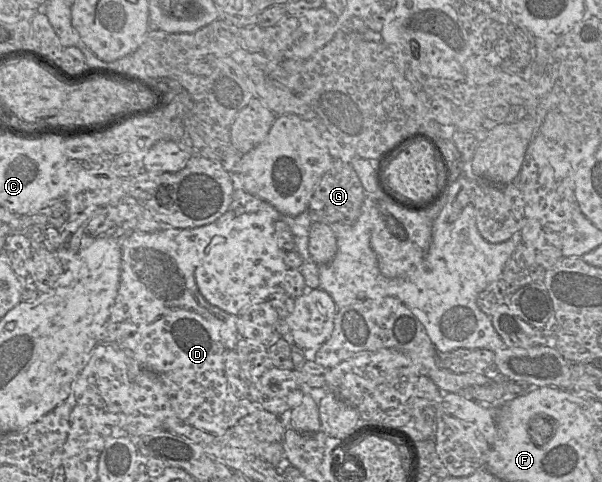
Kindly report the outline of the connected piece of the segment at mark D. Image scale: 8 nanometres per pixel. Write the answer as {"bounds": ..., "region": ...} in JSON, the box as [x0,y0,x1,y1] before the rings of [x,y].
{"bounds":[108,210,288,461],"region":[[[228,210],[216,221],[196,228],[164,228],[156,232],[132,232],[119,241],[121,250],[120,279],[117,294],[111,307],[108,322],[118,324],[118,336],[115,345],[127,358],[133,359],[144,369],[158,374],[168,386],[170,405],[180,420],[220,439],[226,439],[228,444],[242,447],[256,456],[265,457],[267,461],[277,461],[282,456],[282,440],[287,428],[287,418],[279,417],[261,407],[248,398],[249,382],[244,378],[236,353],[237,342],[240,338],[236,335],[237,316],[248,307],[266,301],[268,295],[281,283],[288,269],[284,262],[284,250],[276,241],[275,221],[266,214],[243,213],[236,214]]]}

